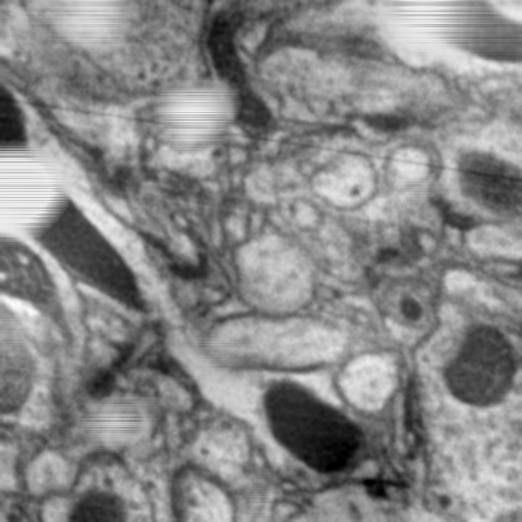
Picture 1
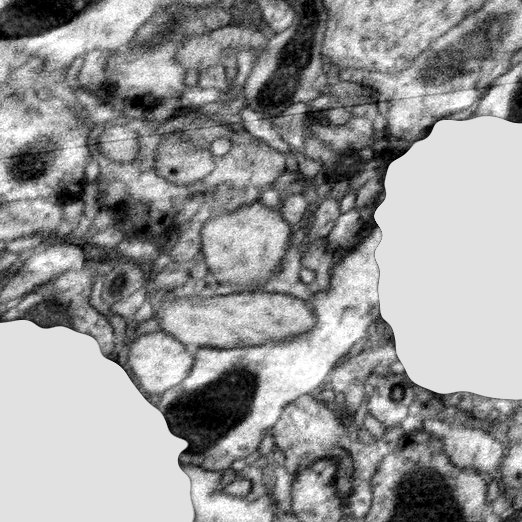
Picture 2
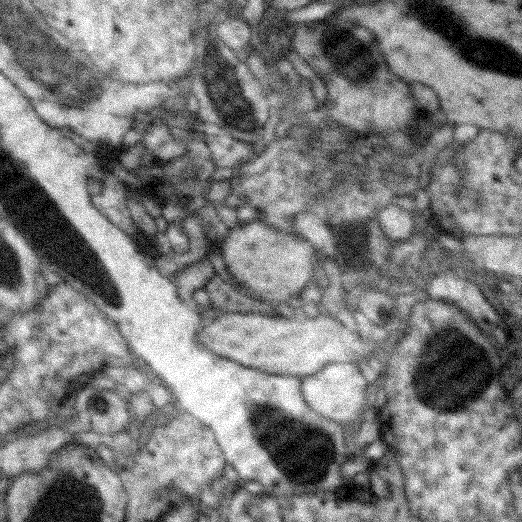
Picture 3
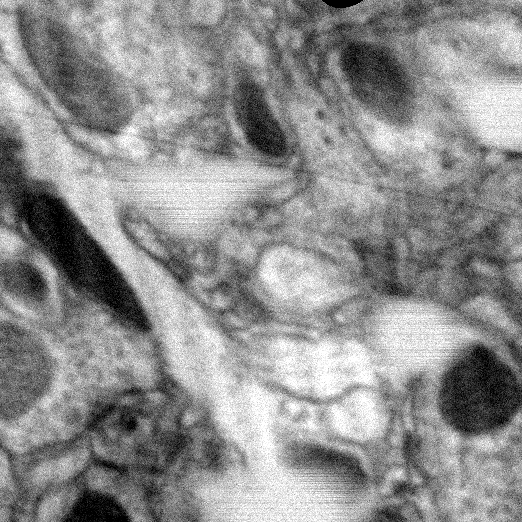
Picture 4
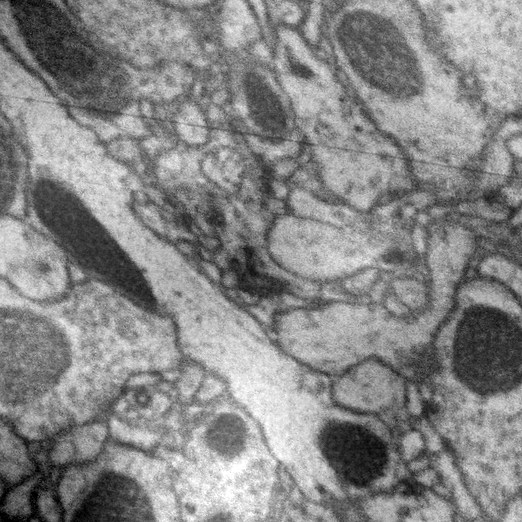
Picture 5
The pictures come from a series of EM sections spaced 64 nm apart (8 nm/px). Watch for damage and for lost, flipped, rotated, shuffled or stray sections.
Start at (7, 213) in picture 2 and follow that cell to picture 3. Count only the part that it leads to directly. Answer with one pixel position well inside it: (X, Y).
(520, 257)

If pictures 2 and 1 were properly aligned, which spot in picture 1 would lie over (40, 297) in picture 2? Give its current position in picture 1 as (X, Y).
(487, 319)

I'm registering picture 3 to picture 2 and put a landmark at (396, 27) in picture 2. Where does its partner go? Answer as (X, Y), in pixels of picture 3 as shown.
(121, 43)

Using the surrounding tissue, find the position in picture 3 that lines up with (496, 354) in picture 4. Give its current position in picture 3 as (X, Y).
(469, 330)

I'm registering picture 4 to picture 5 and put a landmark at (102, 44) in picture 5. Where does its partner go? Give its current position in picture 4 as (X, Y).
(104, 62)

